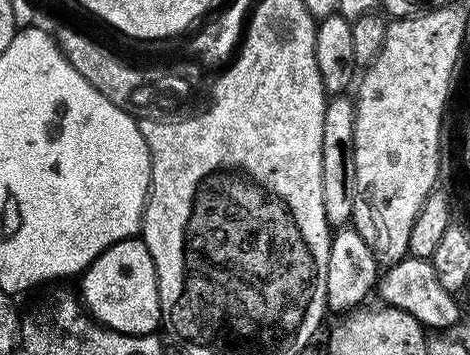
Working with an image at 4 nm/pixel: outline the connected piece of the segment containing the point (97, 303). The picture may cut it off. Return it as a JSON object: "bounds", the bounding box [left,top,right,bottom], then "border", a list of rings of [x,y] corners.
{"bounds":[80,237,163,334],"border":[[[141,237],[125,238],[112,248],[108,248],[92,263],[81,275],[82,294],[80,301],[88,311],[91,318],[109,330],[115,330],[121,334],[154,334],[159,322],[163,321],[160,308],[160,292],[158,291],[158,277],[156,276],[156,264],[152,264],[152,252],[143,244]]]}

